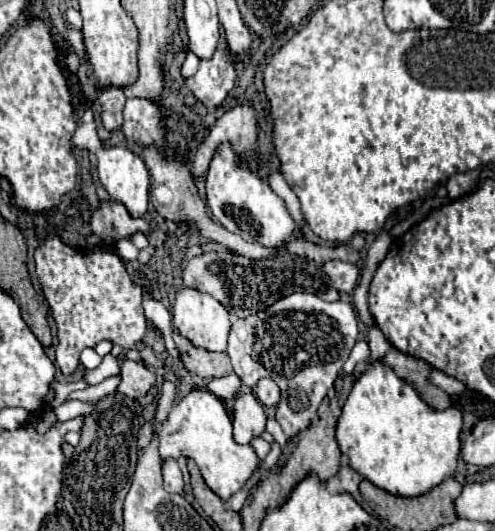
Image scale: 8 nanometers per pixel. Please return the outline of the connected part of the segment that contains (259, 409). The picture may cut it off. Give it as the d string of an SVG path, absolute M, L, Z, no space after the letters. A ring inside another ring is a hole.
M252 392L236 394L232 424L234 424L234 440L238 444L250 444L250 440L254 436L260 436L262 430L266 428L264 406L254 398Z

